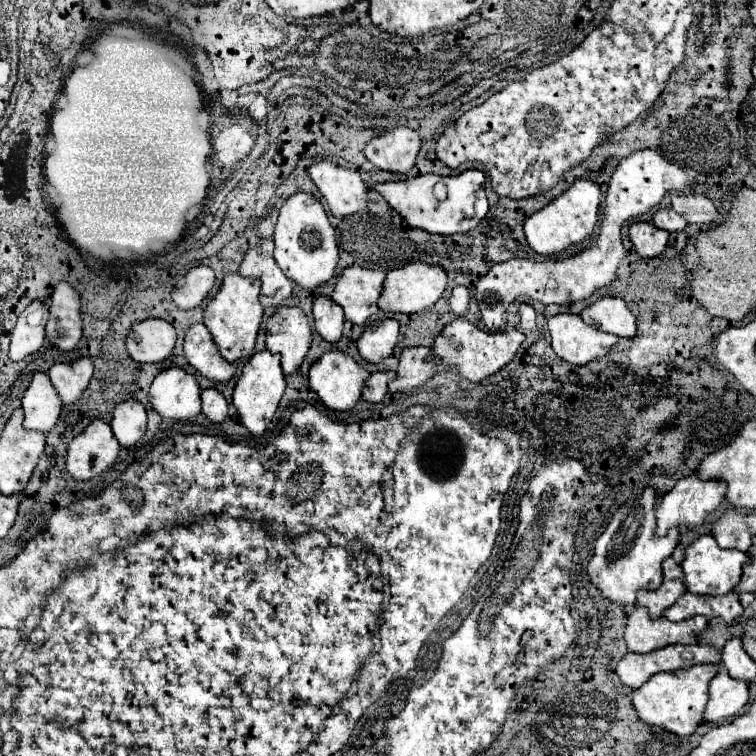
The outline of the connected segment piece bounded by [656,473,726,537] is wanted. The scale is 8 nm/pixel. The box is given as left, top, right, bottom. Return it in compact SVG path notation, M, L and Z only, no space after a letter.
M696 473L680 479L680 483L676 483L676 487L672 491L668 491L662 497L660 505L656 507L656 537L664 537L672 527L680 527L680 525L700 527L704 523L704 519L712 511L716 511L720 507L720 503L724 501L724 489L726 489L726 485L720 481L702 483Z

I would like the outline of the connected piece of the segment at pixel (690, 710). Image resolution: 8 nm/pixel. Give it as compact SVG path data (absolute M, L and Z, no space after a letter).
M696 665L692 669L652 675L648 683L632 691L632 705L636 709L636 715L642 719L642 723L666 729L680 737L694 733L702 723L702 713L708 701L708 683L718 671L718 665Z

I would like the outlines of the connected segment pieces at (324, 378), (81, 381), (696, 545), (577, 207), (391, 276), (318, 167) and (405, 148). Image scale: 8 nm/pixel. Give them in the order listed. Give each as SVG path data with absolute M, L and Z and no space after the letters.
M330 351L310 367L308 381L326 407L348 411L360 401L368 375L368 369L358 365L352 357Z
M82 357L72 363L58 363L48 371L48 375L62 405L72 405L82 397L92 379L92 359Z
M702 535L688 549L682 561L688 591L708 591L708 587L734 587L742 577L742 567L748 563L746 553L736 549L720 549L712 535Z
M586 179L576 181L566 193L562 193L552 203L548 203L544 209L536 211L534 215L530 215L526 219L524 235L526 235L528 245L538 255L552 257L552 255L558 255L558 253L574 247L574 245L588 241L594 233L596 223L598 223L600 199L602 199L602 191L594 181L586 181Z
M410 263L400 269L394 269L386 275L382 297L378 299L378 307L386 313L420 313L430 309L446 289L446 271L440 265L426 263Z
M320 161L310 167L310 177L320 189L320 195L326 199L334 217L342 219L366 209L366 185L358 173L330 161Z
M396 127L382 137L372 139L364 153L366 159L384 171L392 173L408 173L414 163L420 149L420 137L416 131L408 127Z

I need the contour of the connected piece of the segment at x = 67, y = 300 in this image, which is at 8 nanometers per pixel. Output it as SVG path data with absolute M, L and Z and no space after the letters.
M58 283L50 297L50 319L46 323L46 339L58 351L72 351L82 339L80 297L68 283Z

